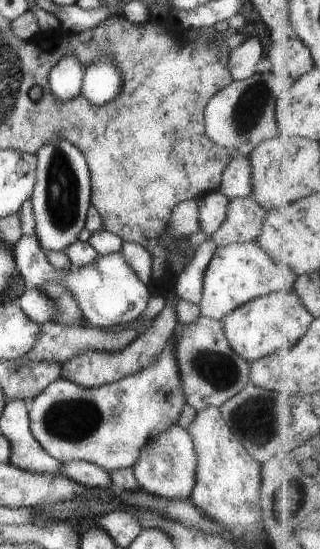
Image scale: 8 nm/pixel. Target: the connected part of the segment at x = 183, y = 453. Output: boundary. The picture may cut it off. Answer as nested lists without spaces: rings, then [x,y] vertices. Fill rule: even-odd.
[[[174,425],[170,430],[147,443],[142,449],[138,462],[132,467],[141,489],[156,497],[170,500],[191,500],[197,483],[198,453],[188,430]]]

